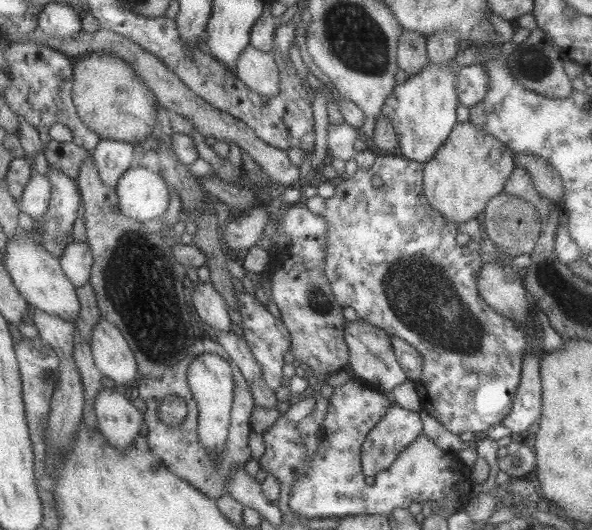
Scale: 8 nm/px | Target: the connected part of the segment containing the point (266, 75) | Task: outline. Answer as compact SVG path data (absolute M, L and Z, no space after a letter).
M251 44L241 51L235 60L233 73L251 91L261 97L279 95L279 71L270 52L262 52Z

